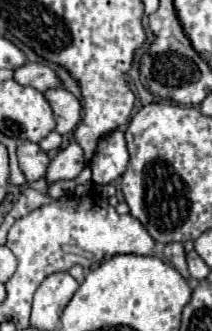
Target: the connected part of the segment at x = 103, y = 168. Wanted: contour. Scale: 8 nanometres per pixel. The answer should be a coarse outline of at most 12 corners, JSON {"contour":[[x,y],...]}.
{"contour":[[125,134],[99,140],[91,160],[93,182],[121,178],[129,164]]}

